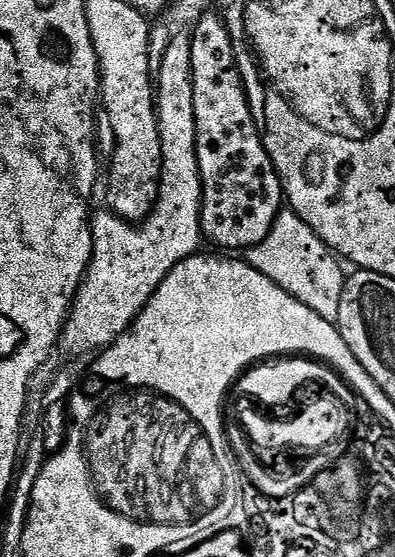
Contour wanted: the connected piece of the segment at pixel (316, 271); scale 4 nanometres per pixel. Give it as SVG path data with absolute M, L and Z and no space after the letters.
M293 209L279 211L278 220L272 225L268 237L264 237L264 241L249 248L248 262L251 267L264 273L264 277L280 285L280 289L296 297L296 301L308 305L308 309L312 309L328 322L337 324L340 297L344 293L347 272L342 272L343 264L339 256L331 251L330 246L322 240L321 236Z

